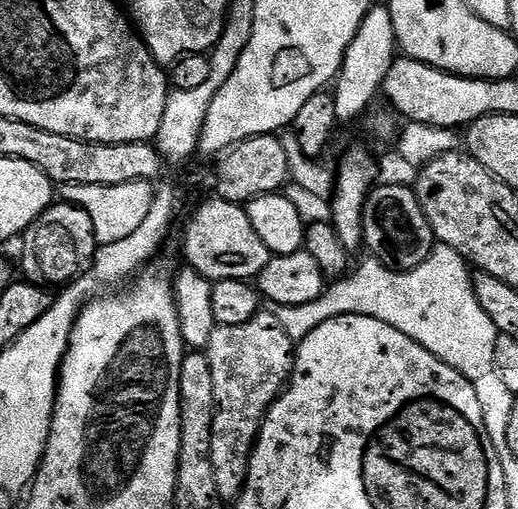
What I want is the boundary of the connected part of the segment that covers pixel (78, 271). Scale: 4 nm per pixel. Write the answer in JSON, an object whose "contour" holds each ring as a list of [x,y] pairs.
{"contour":[[[64,201],[54,202],[52,207],[47,208],[38,219],[36,219],[31,226],[27,228],[23,238],[20,240],[21,243],[21,267],[19,263],[19,271],[23,274],[24,282],[34,283],[40,287],[48,287],[50,289],[61,289],[66,285],[72,285],[77,282],[78,279],[88,275],[90,269],[93,267],[93,258],[97,255],[97,248],[99,246],[97,238],[95,237],[95,225],[91,225],[91,217],[87,217],[87,213],[81,207],[76,207],[73,203],[67,203]]]}

